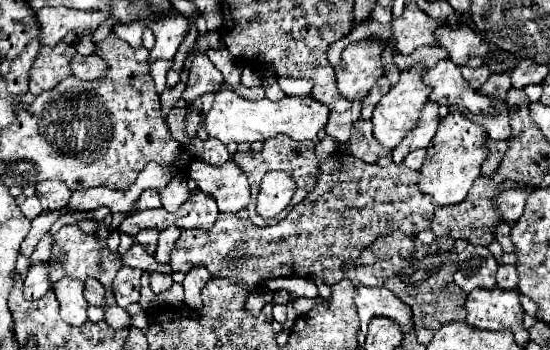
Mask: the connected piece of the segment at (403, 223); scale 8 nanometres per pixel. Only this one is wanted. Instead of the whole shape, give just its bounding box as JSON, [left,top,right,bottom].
[169,153,435,291]

